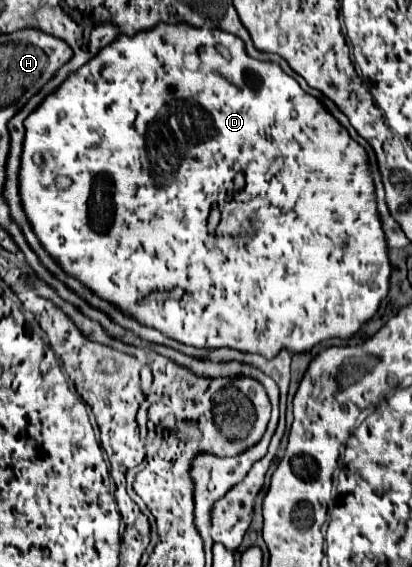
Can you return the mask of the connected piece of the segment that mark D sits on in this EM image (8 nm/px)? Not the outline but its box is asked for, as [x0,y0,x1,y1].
[19,23,393,359]

